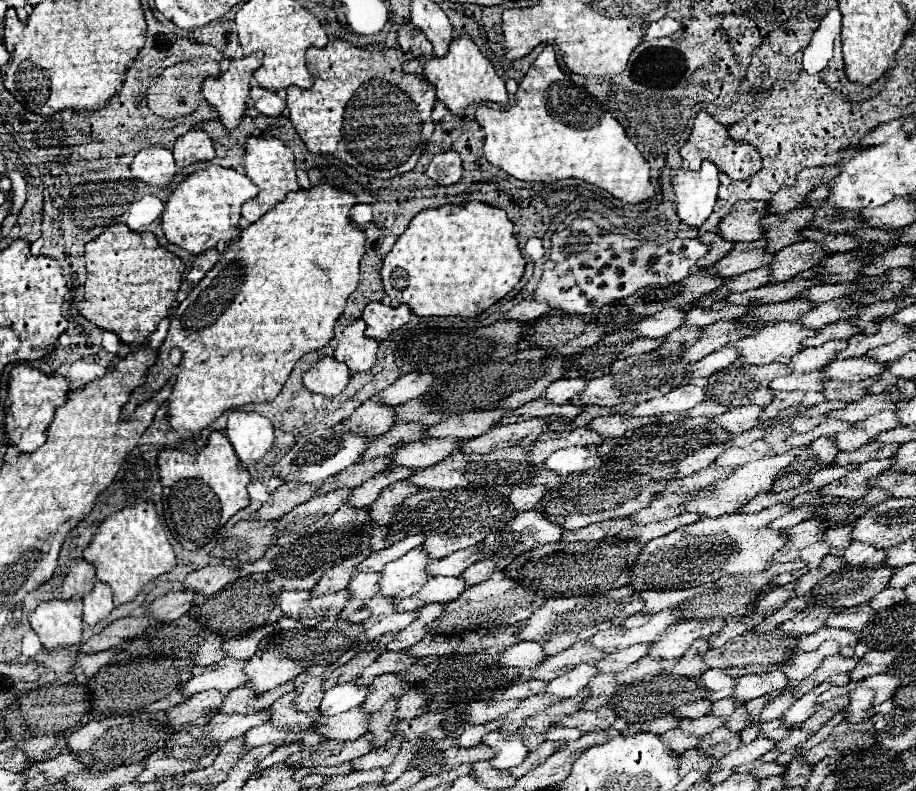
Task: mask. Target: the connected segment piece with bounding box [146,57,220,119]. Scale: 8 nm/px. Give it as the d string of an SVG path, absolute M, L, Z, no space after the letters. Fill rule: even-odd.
M208 57L202 59L192 59L186 63L176 63L174 67L166 67L166 71L162 71L160 79L156 79L150 89L148 89L148 107L166 119L174 119L174 117L184 117L188 113L192 113L198 107L200 101L200 85L206 77L210 75L218 75L220 73L220 63Z

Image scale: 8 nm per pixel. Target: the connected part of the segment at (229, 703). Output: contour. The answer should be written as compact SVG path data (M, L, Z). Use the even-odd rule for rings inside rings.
M284 685L280 689L274 689L274 691L268 691L268 693L262 693L262 695L256 695L250 687L238 687L238 689L234 689L226 695L226 699L222 701L222 707L218 707L218 713L224 713L224 715L258 713L258 711L270 707L270 703L276 697L290 691L290 687L292 685Z

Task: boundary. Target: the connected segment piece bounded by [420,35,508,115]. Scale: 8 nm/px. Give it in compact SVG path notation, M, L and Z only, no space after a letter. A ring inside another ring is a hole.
M470 35L456 37L450 43L448 53L444 57L430 57L430 59L420 57L420 59L424 61L426 79L436 87L436 97L456 115L462 113L462 109L468 107L470 103L480 103L480 101L492 101L492 103L498 103L498 105L508 103L504 81L496 75L494 65L476 47L476 43L472 41Z

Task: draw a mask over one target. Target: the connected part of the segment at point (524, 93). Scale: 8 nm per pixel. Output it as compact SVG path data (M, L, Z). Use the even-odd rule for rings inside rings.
M550 45L542 49L528 73L520 79L516 101L506 109L490 109L488 105L478 105L476 121L486 131L484 157L492 165L502 167L514 179L550 183L558 179L576 177L586 183L598 185L600 189L626 203L640 203L654 197L654 187L650 183L650 167L644 155L628 139L624 127L600 103L596 103L596 99L586 93L586 89L574 85L568 75L560 71L554 49Z

